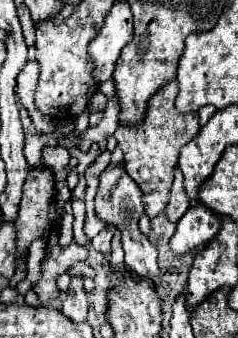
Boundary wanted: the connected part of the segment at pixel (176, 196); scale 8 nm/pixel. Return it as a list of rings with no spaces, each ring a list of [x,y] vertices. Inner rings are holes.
[[[176,167],[174,185],[172,185],[172,191],[170,191],[170,201],[168,201],[164,213],[166,213],[168,221],[178,223],[188,207],[190,207],[190,201],[188,201],[186,191],[184,191],[184,177],[182,177],[182,171]]]

